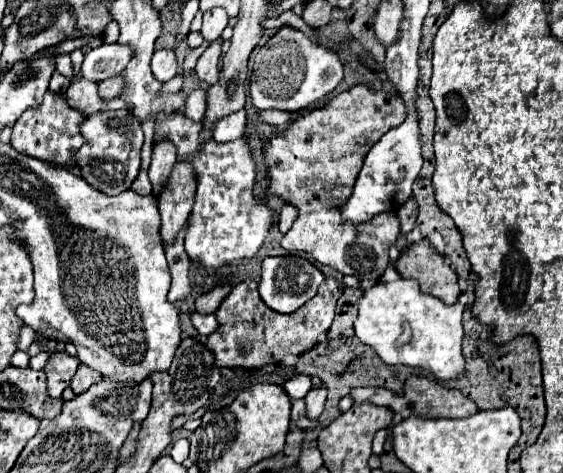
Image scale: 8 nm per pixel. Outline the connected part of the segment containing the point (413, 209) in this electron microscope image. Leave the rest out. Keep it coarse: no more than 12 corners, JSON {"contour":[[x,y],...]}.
{"contour":[[415,199],[399,205],[401,235],[413,229],[419,207]]}

